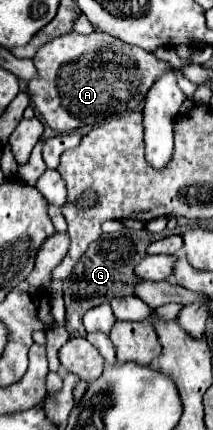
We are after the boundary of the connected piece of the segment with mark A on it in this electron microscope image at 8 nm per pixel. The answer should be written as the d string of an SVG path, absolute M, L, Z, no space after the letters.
M72 31L38 49L32 61L38 75L28 81L26 91L44 123L60 133L138 109L154 81L164 71L174 71L152 53L124 45L124 41L102 31L92 31L90 35Z

